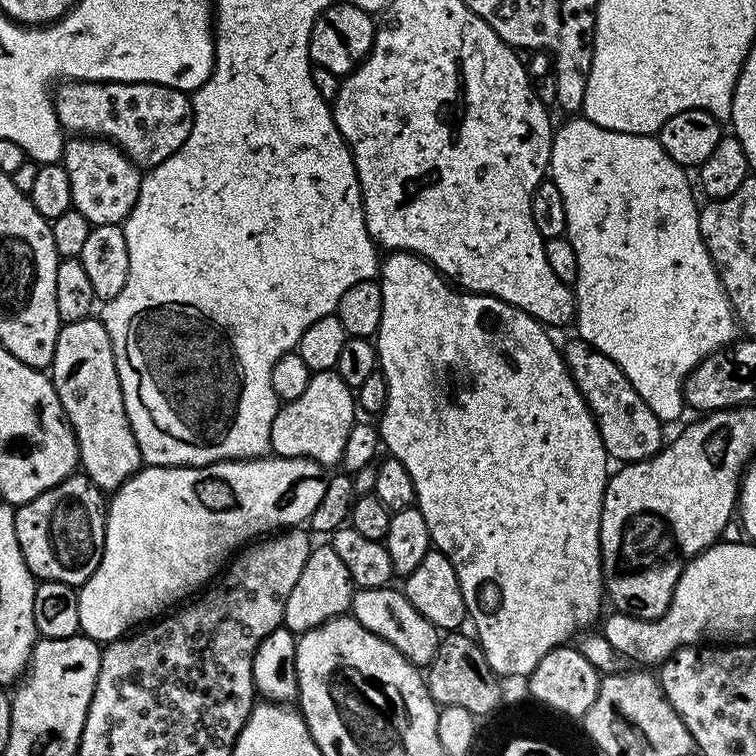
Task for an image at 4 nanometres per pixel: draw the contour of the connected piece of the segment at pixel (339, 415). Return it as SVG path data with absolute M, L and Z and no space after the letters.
M334 370L311 373L306 390L295 400L277 407L274 426L270 426L271 451L286 458L313 460L321 466L339 465L346 437L357 420L358 405L353 389L342 382L340 375Z

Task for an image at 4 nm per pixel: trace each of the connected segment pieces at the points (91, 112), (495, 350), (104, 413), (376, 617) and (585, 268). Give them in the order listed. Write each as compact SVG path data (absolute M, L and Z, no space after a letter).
M59 81L53 87L53 104L63 131L74 136L109 139L144 170L160 165L176 153L192 129L189 95L156 83Z
M389 251L385 256L388 257L386 257L385 260L383 257L382 263L378 268L378 283L382 290L382 322L378 326L374 337L378 371L386 378L386 386L388 387L386 406L378 417L378 427L380 429L380 438L383 447L386 449L387 455L398 458L398 462L402 462L406 466L406 470L409 472L410 478L414 482L414 490L416 491L415 507L420 509L422 518L426 518L426 526L430 530L430 538L432 539L435 551L446 554L446 558L450 558L450 562L458 574L458 586L462 586L462 598L468 607L468 620L470 624L476 627L474 636L480 648L486 654L486 662L490 662L490 666L499 677L508 675L529 677L538 666L538 662L542 662L542 658L545 654L550 650L567 645L569 641L571 641L568 639L570 639L572 635L575 637L577 634L591 629L588 627L590 627L596 619L596 623L601 619L602 611L600 612L600 603L605 603L606 593L604 590L604 571L600 565L600 515L602 514L604 491L608 485L608 477L610 475L610 467L608 468L608 464L610 465L610 457L608 451L602 446L602 438L598 434L596 419L593 418L591 410L586 406L586 402L582 398L578 386L574 386L574 378L566 366L564 353L558 347L558 344L556 348L555 342L548 337L549 329L545 327L545 325L541 324L539 320L536 320L530 314L518 310L498 298L482 296L479 292L466 292L459 287L453 286L445 277L441 276L428 261L421 258L421 256L416 256L412 252Z
M89 318L61 324L58 342L54 346L50 379L76 435L80 451L78 464L83 475L89 476L101 493L115 492L140 471L142 461L126 414L118 358L101 320Z
M389 586L387 588L356 588L352 593L352 607L350 615L370 634L382 638L394 650L398 650L417 666L426 666L434 658L442 639L441 629L433 626L410 602L404 597L399 587Z
M576 114L564 125L555 129L552 138L552 163L550 165L550 180L558 188L565 204L566 235L570 246L574 246L574 254L578 254L578 278L574 285L576 298L576 319L574 328L577 328L579 339L585 340L594 350L606 354L626 378L630 378L630 386L638 390L642 402L654 410L656 417L662 422L676 420L686 412L684 401L684 383L687 376L703 362L712 352L717 352L731 345L737 339L738 325L736 316L728 301L726 290L716 272L714 262L706 250L706 242L702 238L700 229L700 208L696 204L697 193L694 184L688 181L689 173L666 150L662 150L659 139L655 135L639 136L638 134L622 134L618 130L606 130L594 122L584 119L583 115Z

